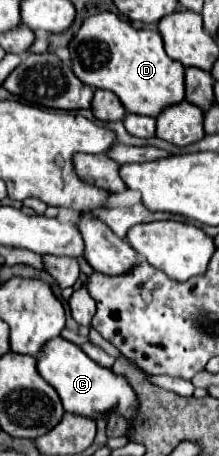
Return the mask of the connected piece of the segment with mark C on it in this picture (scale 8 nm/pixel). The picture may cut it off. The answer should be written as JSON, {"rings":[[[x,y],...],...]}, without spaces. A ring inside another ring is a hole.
{"rings":[[[58,337],[58,339],[50,339],[50,343],[46,343],[46,347],[42,347],[40,353],[44,353],[44,355],[38,357],[36,369],[42,375],[42,379],[46,383],[50,383],[56,389],[56,393],[60,395],[60,399],[64,403],[64,411],[92,417],[92,419],[106,415],[110,411],[120,411],[128,419],[134,417],[138,399],[136,399],[132,387],[128,385],[128,381],[120,375],[114,375],[110,369],[94,363],[78,345]]]}

